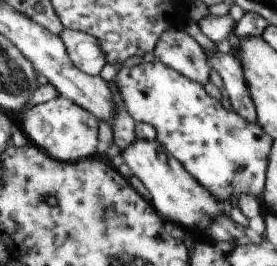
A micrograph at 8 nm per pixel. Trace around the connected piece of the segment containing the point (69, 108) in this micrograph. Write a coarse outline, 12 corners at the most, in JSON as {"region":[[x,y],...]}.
{"region":[[60,95],[26,110],[21,130],[57,161],[97,156],[93,112]]}

